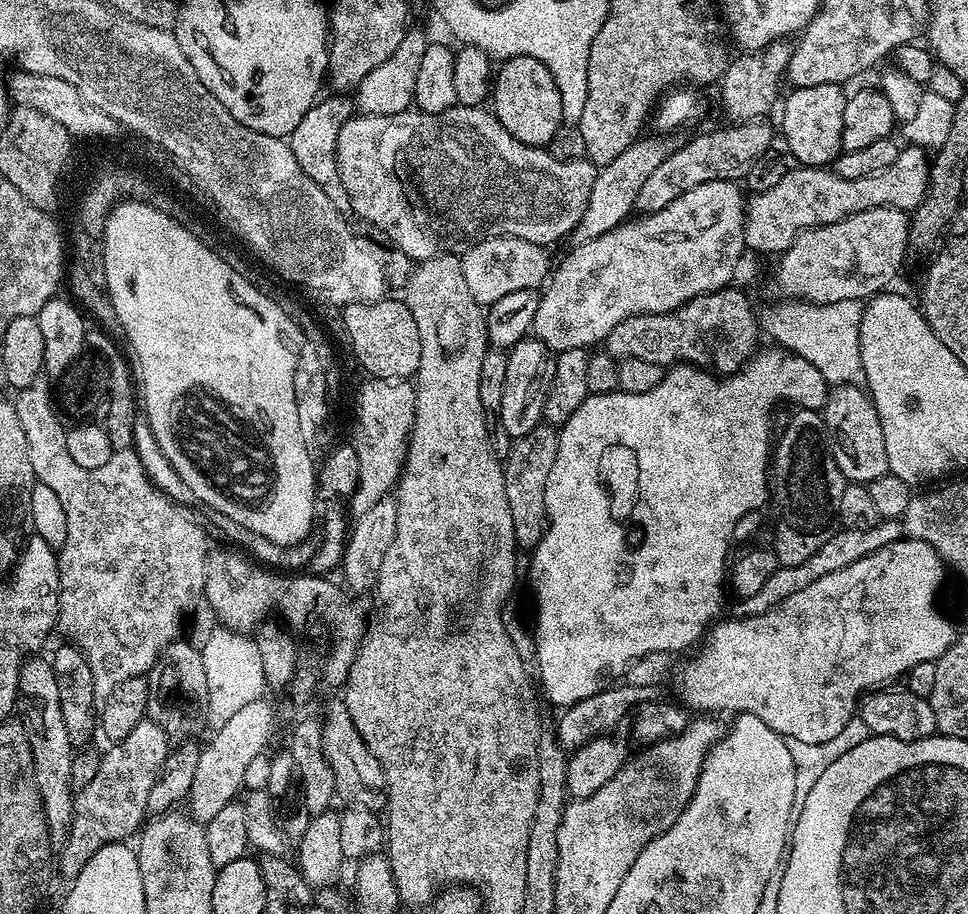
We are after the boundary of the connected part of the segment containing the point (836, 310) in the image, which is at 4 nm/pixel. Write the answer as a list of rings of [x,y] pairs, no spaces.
[[[785,299],[784,304],[776,304],[765,316],[762,316],[762,328],[765,333],[773,336],[775,343],[789,352],[798,354],[814,366],[828,380],[829,385],[856,384],[863,381],[862,358],[860,357],[860,314],[861,301],[843,300],[829,304],[809,304],[807,300]]]

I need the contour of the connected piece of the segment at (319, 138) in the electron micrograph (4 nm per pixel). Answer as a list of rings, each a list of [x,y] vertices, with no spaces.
[[[331,95],[317,99],[312,108],[306,110],[302,122],[298,122],[298,126],[294,126],[290,143],[293,149],[298,150],[302,170],[306,170],[306,174],[310,178],[314,178],[314,182],[318,182],[318,186],[322,186],[326,198],[330,198],[330,202],[334,202],[334,210],[338,210],[348,218],[353,215],[352,203],[350,194],[346,194],[346,186],[342,186],[342,178],[338,174],[336,143],[338,142],[338,130],[342,130],[342,126],[354,114],[354,104],[347,95]]]

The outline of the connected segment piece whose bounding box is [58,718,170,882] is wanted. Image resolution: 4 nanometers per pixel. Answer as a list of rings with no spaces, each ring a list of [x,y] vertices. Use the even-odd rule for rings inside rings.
[[[145,718],[134,726],[134,730],[130,730],[130,734],[126,734],[126,738],[115,741],[109,747],[112,749],[101,755],[98,774],[85,788],[79,789],[75,793],[72,801],[74,814],[72,815],[72,825],[68,831],[68,840],[58,852],[58,872],[59,875],[61,872],[65,876],[65,881],[75,880],[77,874],[82,870],[82,866],[86,866],[86,862],[102,846],[119,844],[127,841],[129,839],[127,836],[135,837],[139,833],[146,820],[150,790],[159,778],[164,759],[168,757],[170,751],[168,739],[170,739],[169,733],[161,725],[157,724],[155,720]]]

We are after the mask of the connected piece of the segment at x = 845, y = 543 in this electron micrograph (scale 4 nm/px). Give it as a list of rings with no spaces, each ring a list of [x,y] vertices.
[[[881,519],[879,524],[869,528],[841,527],[833,531],[832,537],[822,542],[822,546],[818,546],[818,550],[814,550],[814,554],[810,554],[806,562],[798,562],[798,566],[777,566],[774,574],[770,574],[770,578],[755,594],[737,599],[735,615],[743,618],[760,616],[763,612],[769,612],[771,608],[778,606],[778,602],[786,602],[790,594],[798,594],[798,590],[810,586],[810,582],[818,582],[818,578],[826,574],[834,574],[834,570],[842,570],[842,566],[850,566],[850,562],[858,562],[858,558],[866,554],[874,554],[874,550],[882,550],[882,546],[890,546],[890,542],[898,542],[901,539],[900,520]]]

